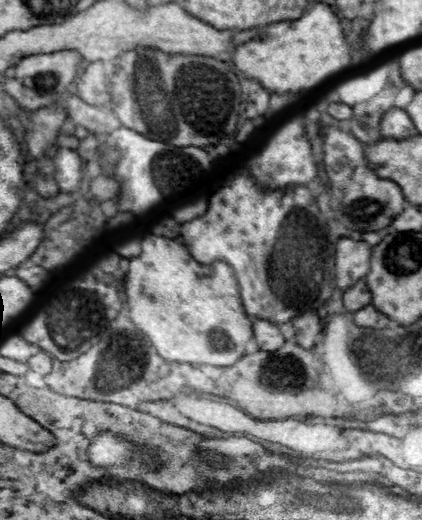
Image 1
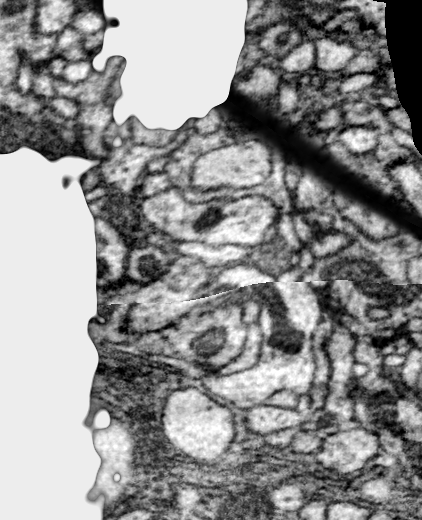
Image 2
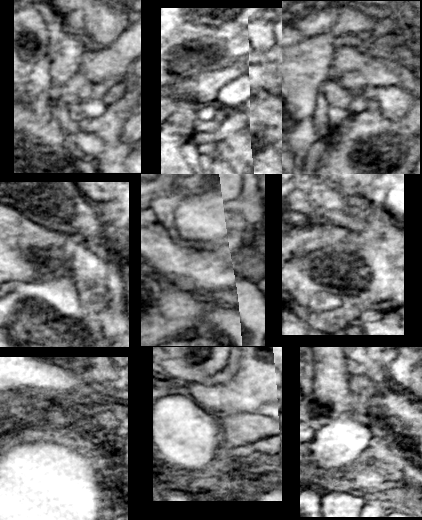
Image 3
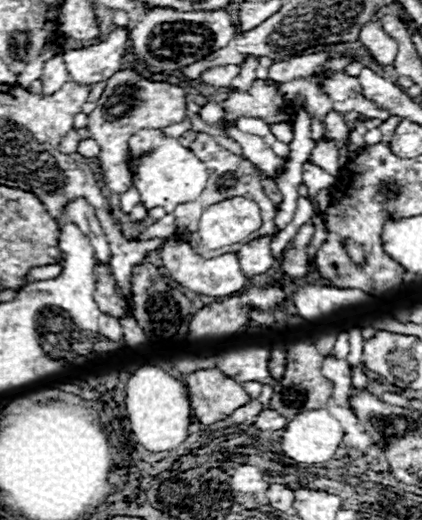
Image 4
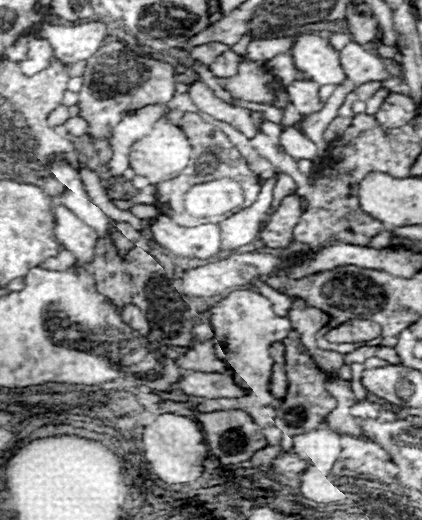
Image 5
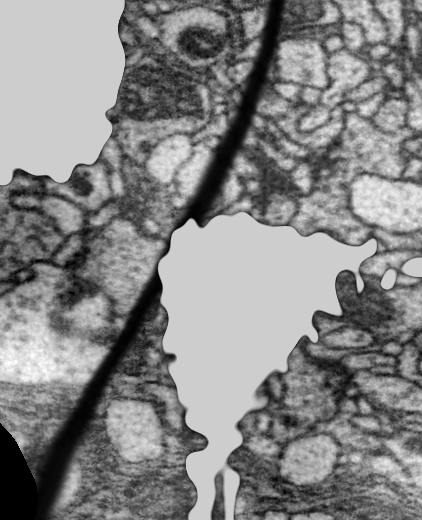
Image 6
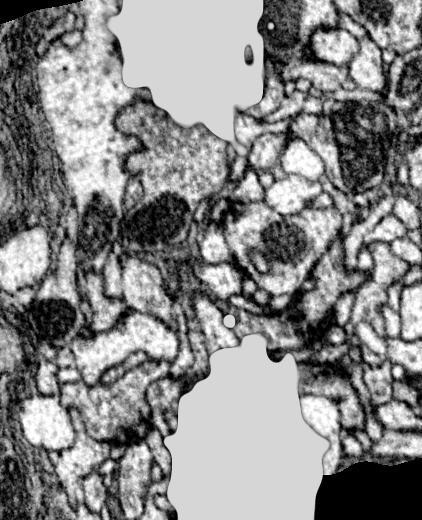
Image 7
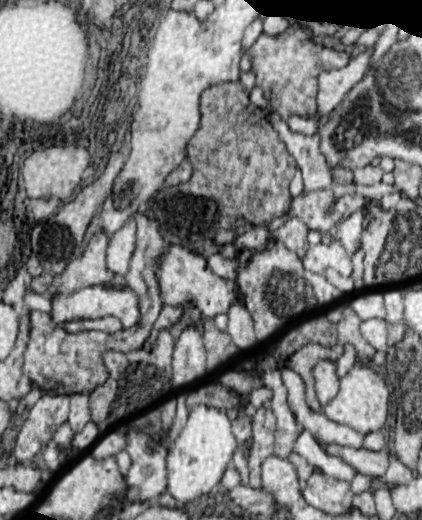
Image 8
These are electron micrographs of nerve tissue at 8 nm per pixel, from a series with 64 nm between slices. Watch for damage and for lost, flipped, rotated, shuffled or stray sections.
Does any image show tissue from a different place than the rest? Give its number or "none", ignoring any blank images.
1

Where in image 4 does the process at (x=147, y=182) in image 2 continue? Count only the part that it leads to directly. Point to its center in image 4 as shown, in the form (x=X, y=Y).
(x=167, y=227)

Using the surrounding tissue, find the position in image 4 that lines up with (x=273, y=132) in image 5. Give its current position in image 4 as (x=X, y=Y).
(x=287, y=157)

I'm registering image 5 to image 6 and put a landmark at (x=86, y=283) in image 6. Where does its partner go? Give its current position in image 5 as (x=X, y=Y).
(x=82, y=288)

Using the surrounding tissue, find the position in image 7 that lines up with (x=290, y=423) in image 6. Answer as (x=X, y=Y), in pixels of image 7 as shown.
(x=75, y=397)

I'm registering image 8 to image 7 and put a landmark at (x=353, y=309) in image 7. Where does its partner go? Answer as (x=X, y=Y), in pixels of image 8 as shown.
(x=299, y=359)

